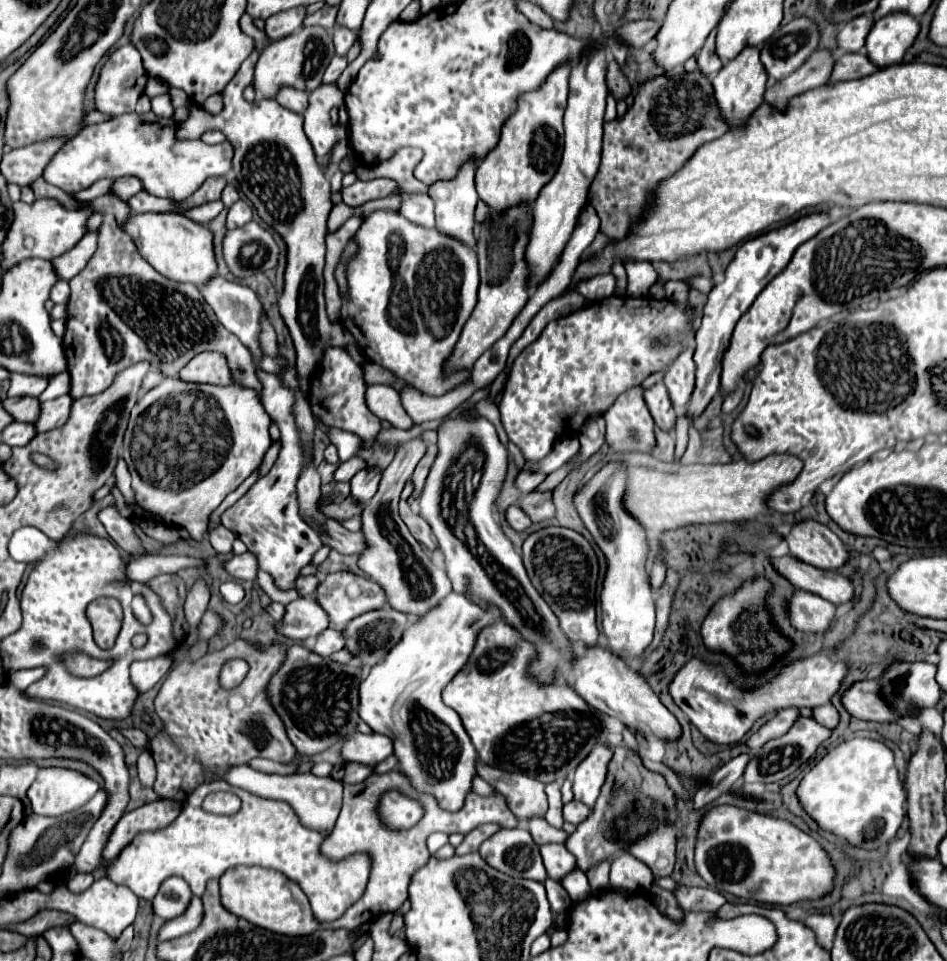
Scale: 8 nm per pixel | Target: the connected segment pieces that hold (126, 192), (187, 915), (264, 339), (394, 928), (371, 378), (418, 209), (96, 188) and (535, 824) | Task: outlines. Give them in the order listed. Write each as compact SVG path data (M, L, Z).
M121 177L121 179L115 181L113 191L115 191L117 197L129 199L131 195L135 195L135 193L139 193L143 189L143 183L139 183L139 181L141 179L137 179L137 177Z
M193 897L187 911L171 921L167 921L161 931L159 931L159 941L165 939L173 939L173 937L181 937L187 935L191 931L195 931L203 921L203 901L199 897Z
M267 319L263 321L263 329L265 329L265 333L261 335L261 345L263 345L265 355L277 355L277 339L275 339L275 331L273 331L273 327L269 325Z
M407 899L400 909L392 913L395 918L393 918L391 922L391 935L394 935L401 929L404 929L404 921L402 916L409 911L410 907L410 901Z
M373 363L363 365L363 375L365 375L367 385L377 385L377 383L393 385L393 381L395 381L395 375L391 371L385 371L383 367L377 367Z
M397 189L395 193L399 193L403 197L403 205L401 205L403 217L407 217L411 223L417 223L425 229L435 227L435 203L431 197L403 193L401 189Z
M104 178L96 181L93 185L85 190L81 190L75 193L73 196L76 200L79 201L89 201L94 198L97 198L101 195L106 195L110 193L111 186L115 179L113 178Z
M531 817L527 821L527 829L533 835L533 839L535 839L537 845L543 845L543 843L565 843L565 839L567 839L567 833L563 829L551 827L541 817Z

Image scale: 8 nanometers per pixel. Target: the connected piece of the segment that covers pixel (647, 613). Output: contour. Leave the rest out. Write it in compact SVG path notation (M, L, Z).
M619 461L605 463L589 481L583 483L573 499L575 511L587 531L591 533L597 547L603 551L607 561L607 573L601 589L601 613L603 613L603 633L609 639L609 649L613 653L627 651L633 657L641 657L649 647L655 627L655 603L653 589L649 583L647 555L649 541L647 529L625 509L627 495L627 471Z

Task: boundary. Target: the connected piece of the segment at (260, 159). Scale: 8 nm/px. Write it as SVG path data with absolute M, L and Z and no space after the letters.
M253 51L229 81L223 91L225 109L219 115L207 115L201 107L189 105L191 115L177 127L177 139L199 139L203 131L219 129L233 145L233 175L239 181L241 191L255 205L259 217L287 243L285 291L279 297L279 309L297 349L295 369L301 377L311 377L327 347L345 347L353 343L349 331L339 323L331 323L325 311L323 267L327 217L333 209L331 189L329 179L323 175L315 159L315 151L303 131L303 115L281 107L273 99L261 99L257 103L247 103L243 99L243 89L253 81L257 59L259 53Z

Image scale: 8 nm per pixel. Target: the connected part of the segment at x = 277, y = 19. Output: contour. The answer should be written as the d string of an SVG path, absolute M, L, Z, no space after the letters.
M307 5L293 7L293 9L289 9L289 11L277 13L277 15L269 17L269 19L265 21L265 33L267 33L271 39L287 37L287 35L295 33L297 27L301 27L305 15L307 15Z

